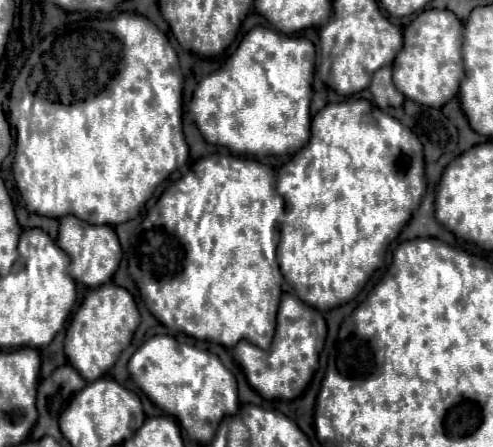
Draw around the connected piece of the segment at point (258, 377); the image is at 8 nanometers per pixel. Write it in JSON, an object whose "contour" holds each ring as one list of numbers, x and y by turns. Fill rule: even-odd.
{"contour":[[285,295,279,305,279,325,269,351,263,351,247,341,239,341,231,355,243,367,247,381,265,399,295,399,307,387,317,367,317,331,313,325,313,309,295,295]]}

